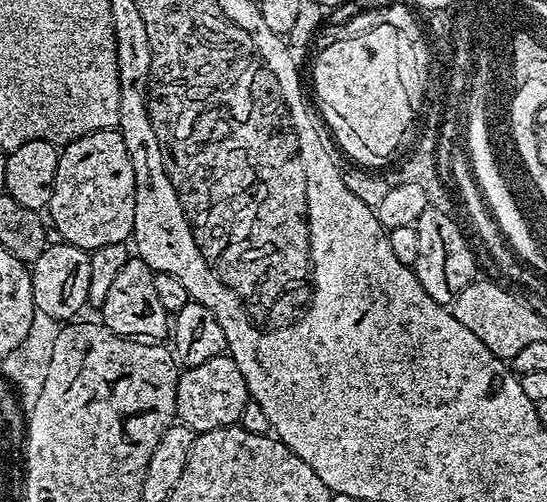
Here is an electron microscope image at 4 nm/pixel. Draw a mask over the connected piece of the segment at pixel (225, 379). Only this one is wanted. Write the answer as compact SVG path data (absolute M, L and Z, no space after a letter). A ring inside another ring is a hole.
M222 353L203 365L182 370L177 376L177 415L196 434L240 422L243 409L251 401L246 378L232 355Z

